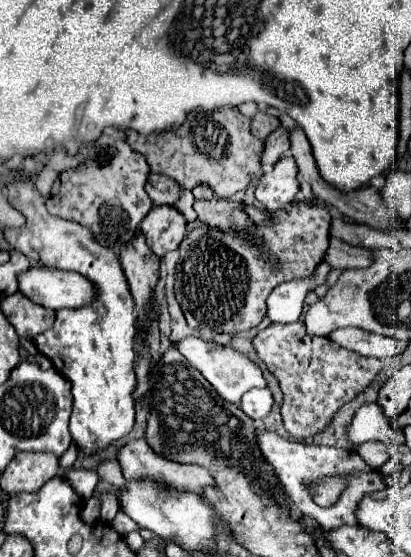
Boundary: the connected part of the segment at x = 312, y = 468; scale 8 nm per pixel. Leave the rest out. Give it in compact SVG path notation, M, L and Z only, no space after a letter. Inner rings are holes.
M256 430L256 444L258 444L264 460L268 462L268 466L272 466L276 478L284 486L284 492L290 496L294 506L302 514L314 518L324 530L330 530L332 526L342 526L342 524L356 524L356 514L354 512L356 512L356 506L358 506L360 498L364 498L370 492L386 488L380 472L370 468L358 456L356 450L342 450L342 448L330 448L330 446L292 442L292 440L286 440L282 436L278 436L276 432L268 432L268 430ZM332 474L348 474L348 476L352 476L352 482L348 484L348 488L342 492L340 500L332 508L316 506L314 500L308 496L304 482L306 480L314 480L314 478L332 476Z

